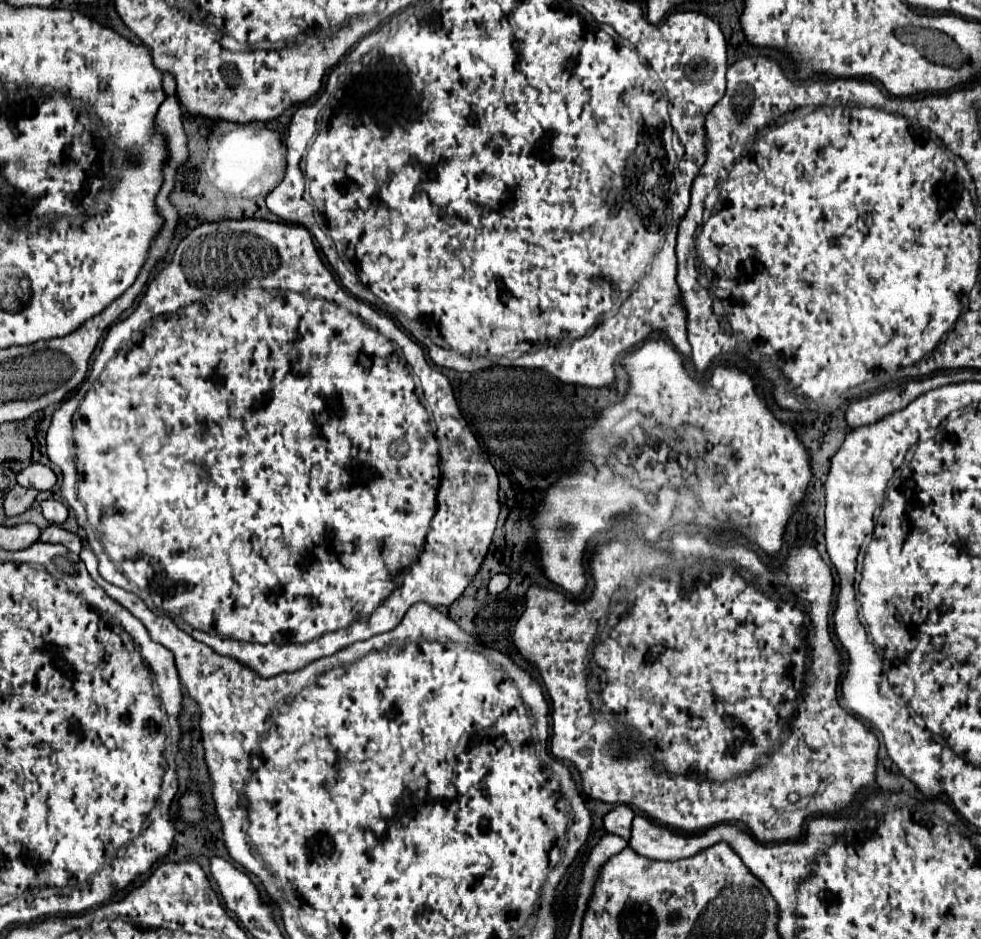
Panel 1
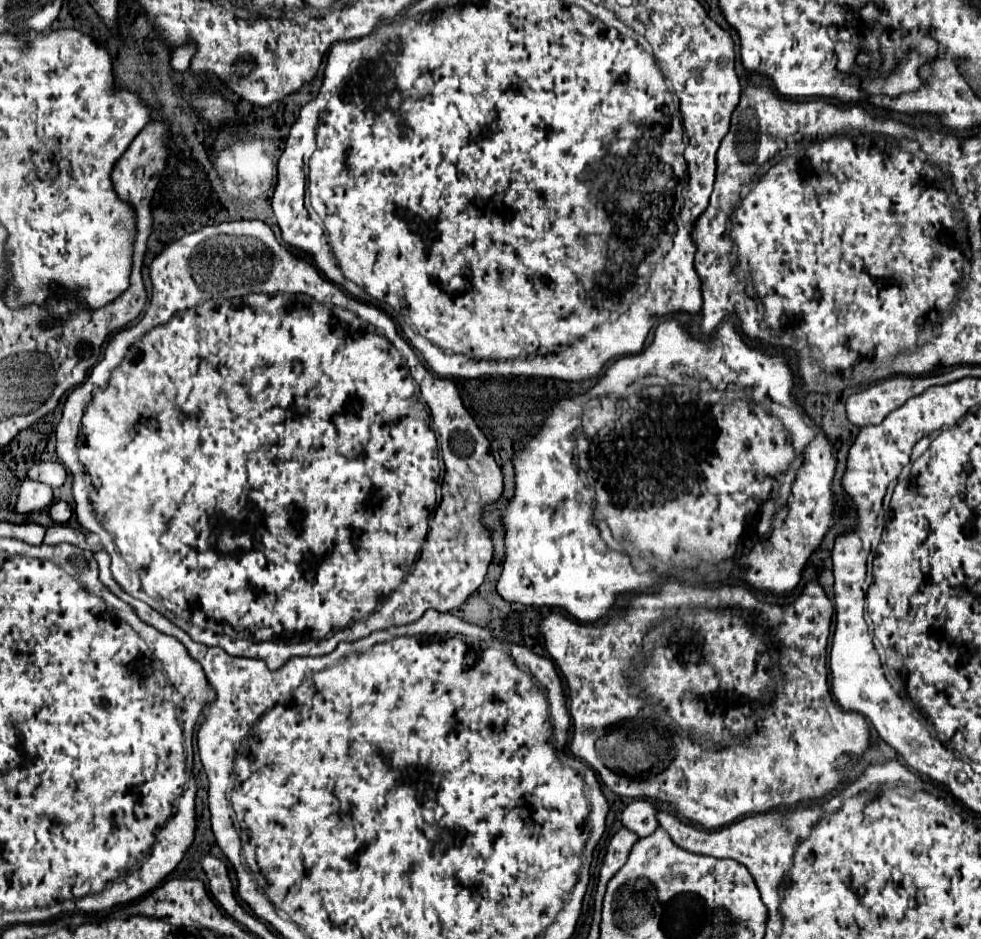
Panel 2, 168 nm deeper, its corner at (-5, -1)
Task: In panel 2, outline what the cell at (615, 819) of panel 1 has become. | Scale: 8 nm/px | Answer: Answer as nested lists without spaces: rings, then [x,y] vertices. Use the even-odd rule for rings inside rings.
[[[636,799],[632,801],[624,813],[622,813],[622,823],[630,831],[638,833],[640,837],[648,837],[658,829],[658,807],[652,801],[646,799]]]

